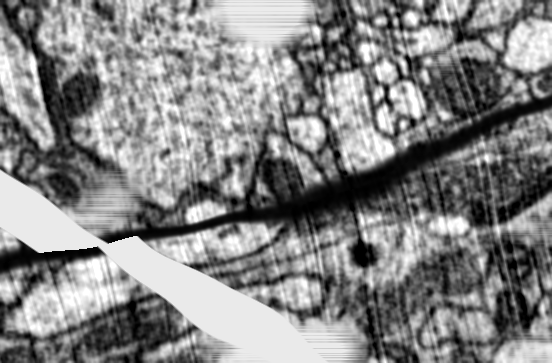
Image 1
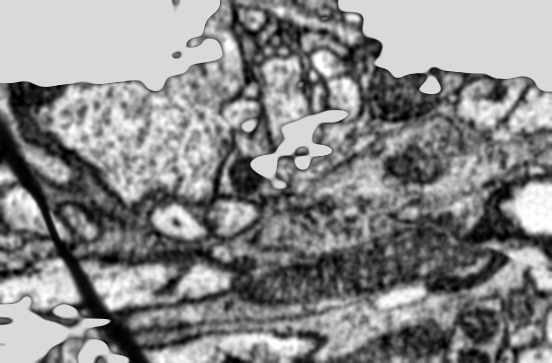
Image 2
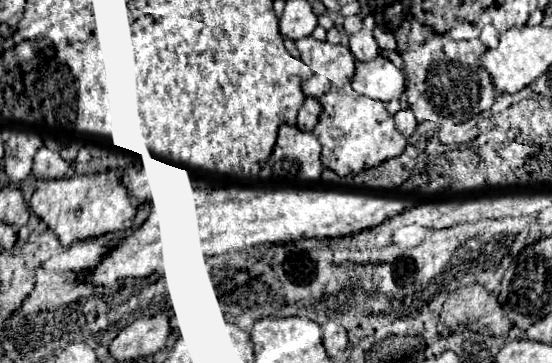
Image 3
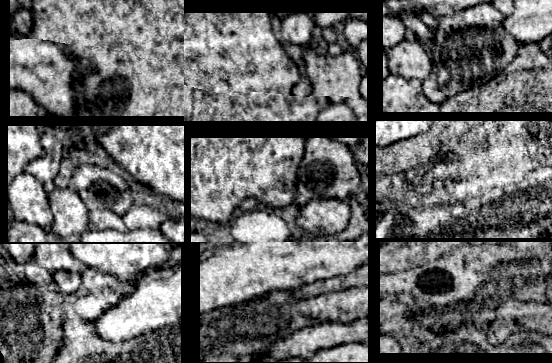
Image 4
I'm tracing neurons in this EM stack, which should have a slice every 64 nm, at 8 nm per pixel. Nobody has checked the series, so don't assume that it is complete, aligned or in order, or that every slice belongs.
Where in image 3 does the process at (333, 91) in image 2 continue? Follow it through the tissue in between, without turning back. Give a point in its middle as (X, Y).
(380, 80)

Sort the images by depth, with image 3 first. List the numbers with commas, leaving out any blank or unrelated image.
3, 4, 1, 2

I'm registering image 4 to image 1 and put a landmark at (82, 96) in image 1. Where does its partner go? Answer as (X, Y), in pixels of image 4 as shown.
(122, 93)

